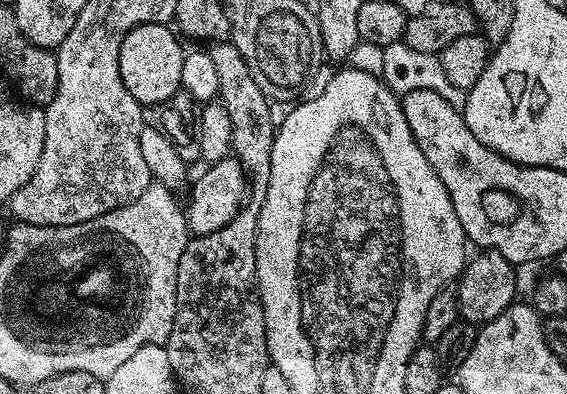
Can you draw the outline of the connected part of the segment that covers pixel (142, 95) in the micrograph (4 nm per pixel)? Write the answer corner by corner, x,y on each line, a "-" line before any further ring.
147,22
136,26
122,40
122,48
118,52
118,68
122,72
122,84
126,84
126,92
130,92
130,96
134,96
134,100
138,100
141,106
162,104
170,100
170,96
181,93
182,60
186,50
185,47
180,47
179,41
181,42
181,39
177,31
171,25
162,22

